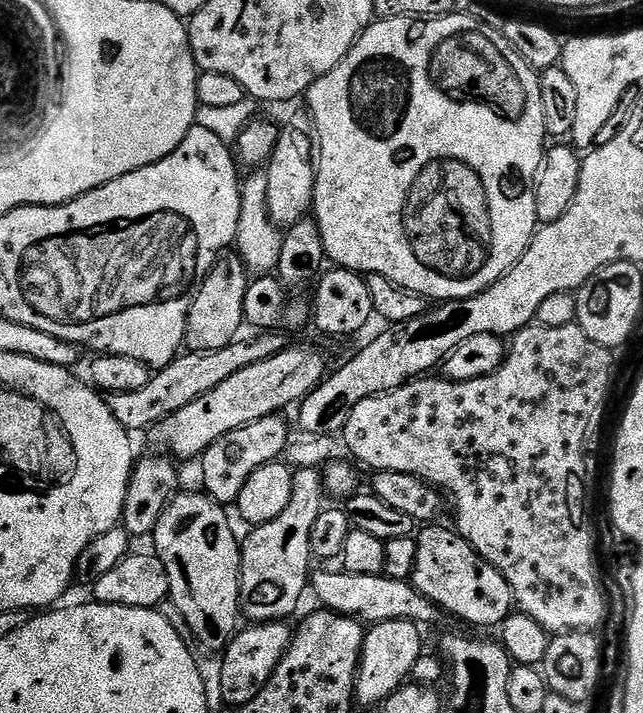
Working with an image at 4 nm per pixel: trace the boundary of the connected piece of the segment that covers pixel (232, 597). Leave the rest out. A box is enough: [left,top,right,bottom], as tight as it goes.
[150,491,242,650]

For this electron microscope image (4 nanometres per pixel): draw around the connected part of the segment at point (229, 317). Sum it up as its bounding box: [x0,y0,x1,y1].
[184,255,249,351]

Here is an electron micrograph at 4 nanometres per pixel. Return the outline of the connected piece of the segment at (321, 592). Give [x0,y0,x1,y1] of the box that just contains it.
[310,571,446,626]

